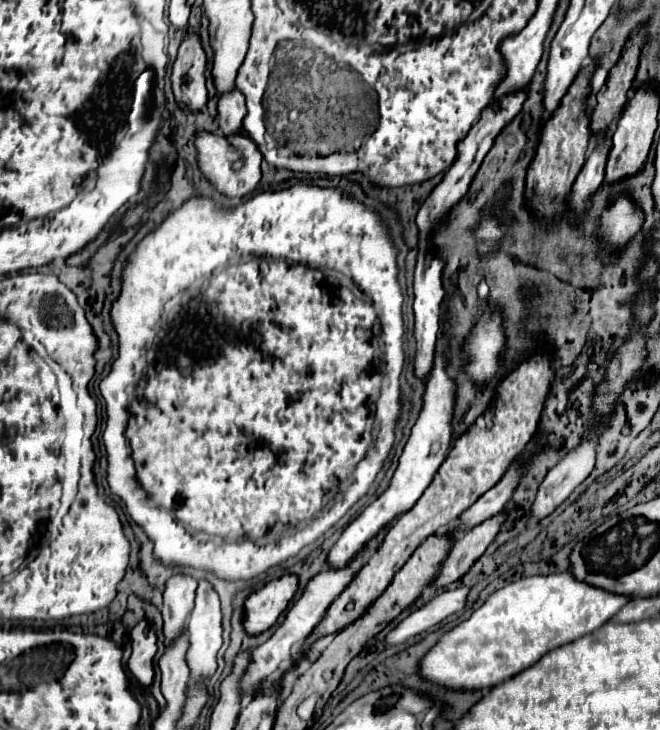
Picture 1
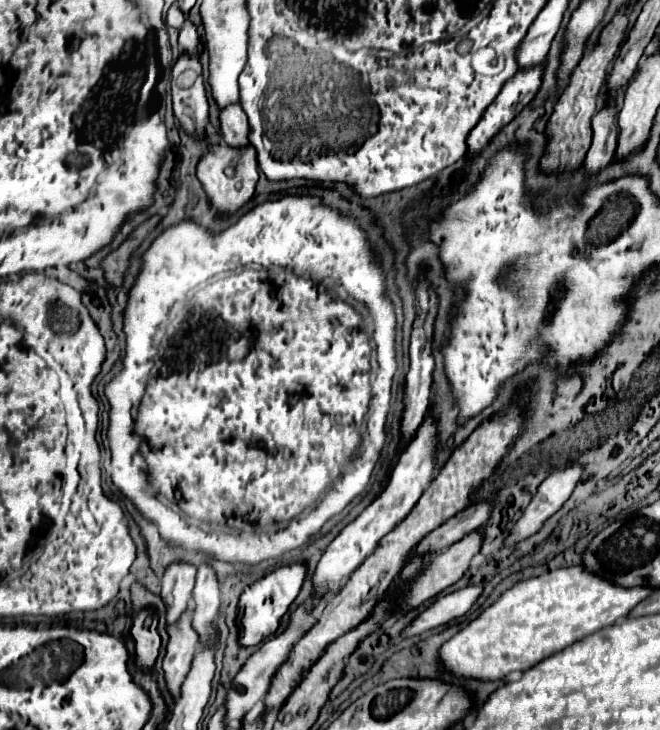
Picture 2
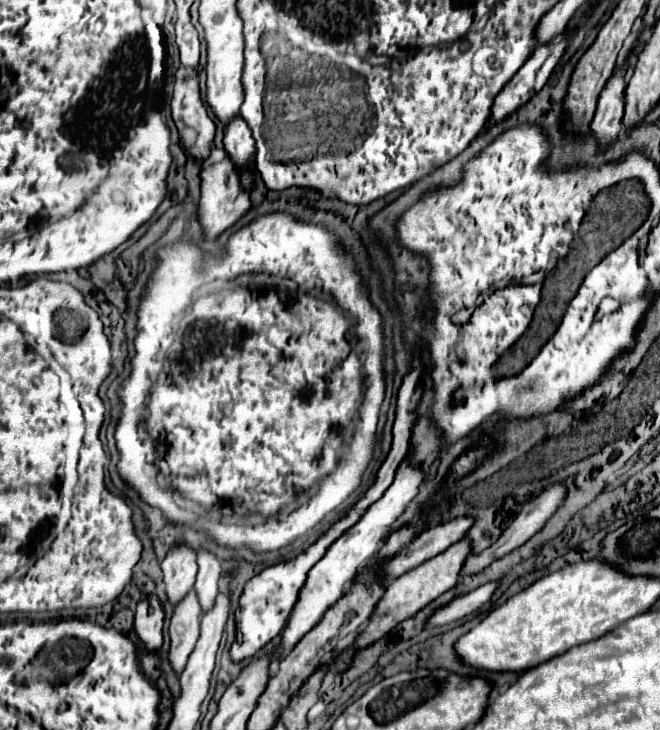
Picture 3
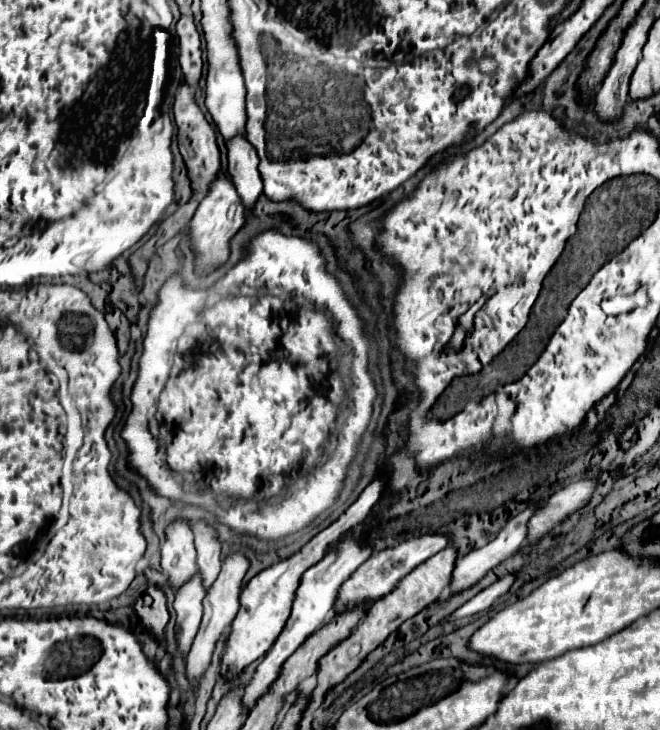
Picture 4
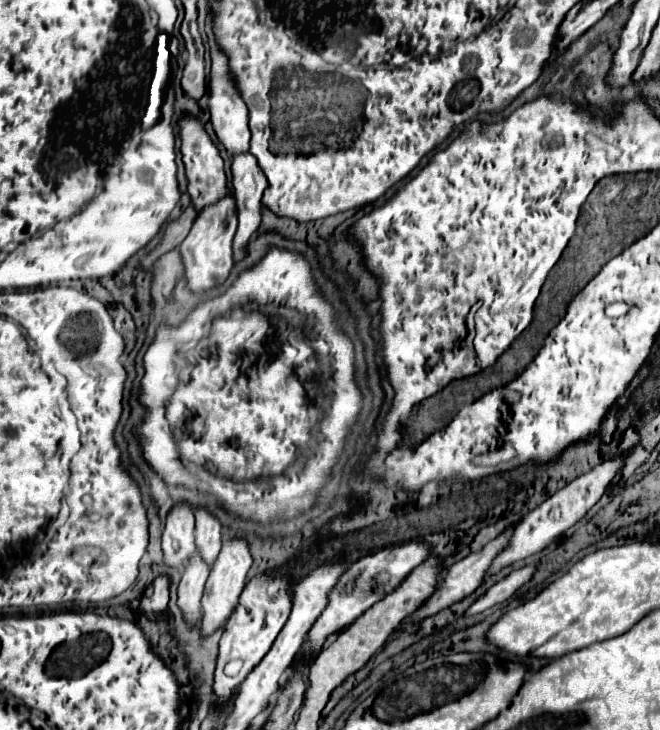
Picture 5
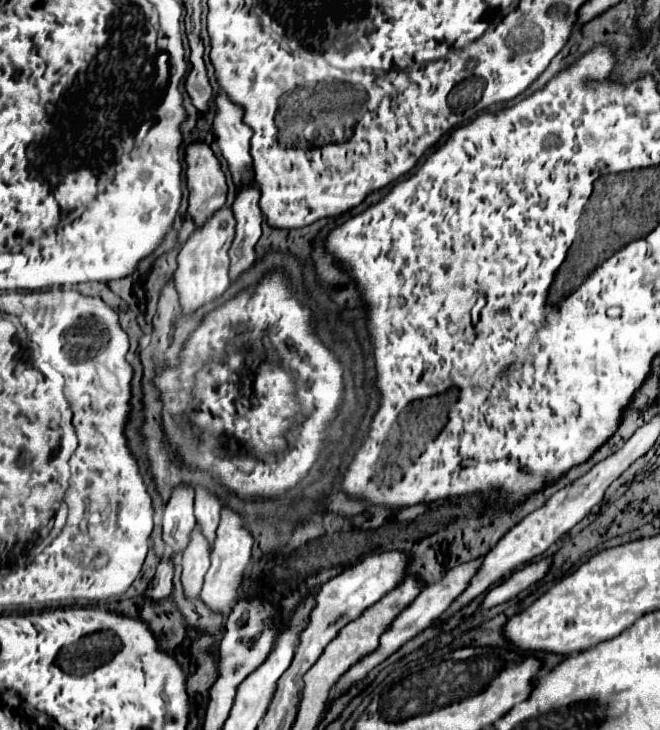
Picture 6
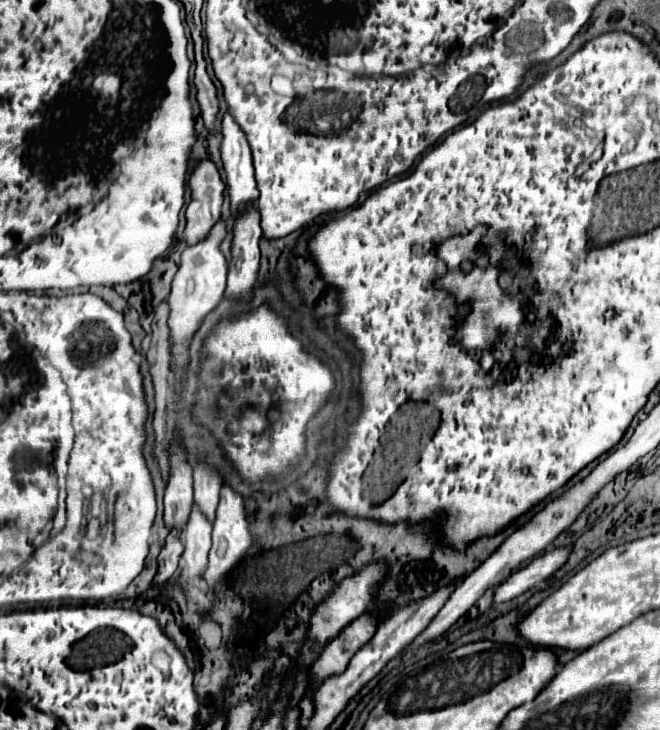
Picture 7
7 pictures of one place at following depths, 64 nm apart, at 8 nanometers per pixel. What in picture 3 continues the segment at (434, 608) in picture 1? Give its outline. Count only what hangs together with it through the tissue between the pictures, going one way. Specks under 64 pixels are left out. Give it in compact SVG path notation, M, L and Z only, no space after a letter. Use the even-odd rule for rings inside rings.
M488 582L484 584L484 588L476 588L474 592L462 596L462 598L456 598L450 602L450 606L444 606L440 610L436 610L428 624L430 626L444 626L444 624L450 624L450 622L456 622L472 612L476 612L478 608L482 608L486 602L490 602L492 594L496 592L498 588L498 582Z

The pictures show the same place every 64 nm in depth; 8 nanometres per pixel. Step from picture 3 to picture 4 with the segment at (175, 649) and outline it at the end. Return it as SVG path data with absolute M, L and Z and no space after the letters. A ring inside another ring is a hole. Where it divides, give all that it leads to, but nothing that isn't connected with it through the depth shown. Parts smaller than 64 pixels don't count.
M196 572L196 576L192 576L192 580L184 584L184 588L176 590L176 600L174 600L174 608L178 614L176 638L184 654L190 650L202 620L202 598L204 598L204 588L200 584L200 572Z

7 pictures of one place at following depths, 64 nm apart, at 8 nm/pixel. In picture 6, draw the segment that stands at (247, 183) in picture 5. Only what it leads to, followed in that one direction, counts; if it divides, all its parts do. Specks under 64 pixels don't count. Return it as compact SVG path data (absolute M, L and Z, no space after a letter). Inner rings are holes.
M256 184L238 192L232 212L236 216L236 236L230 246L230 282L250 270L256 262L256 244L262 234L262 212L258 208L260 190Z

